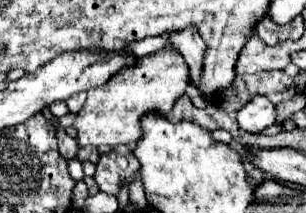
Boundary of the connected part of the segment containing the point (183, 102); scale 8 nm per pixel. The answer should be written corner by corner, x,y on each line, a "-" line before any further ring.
185,94
183,98
179,98
179,102
175,102
175,106
171,108
171,114
167,114
167,120
171,122
181,122
181,120
191,120
191,122
199,122
203,128
207,130
217,130
217,122
213,120
211,114
207,114
207,110
197,110
189,96

